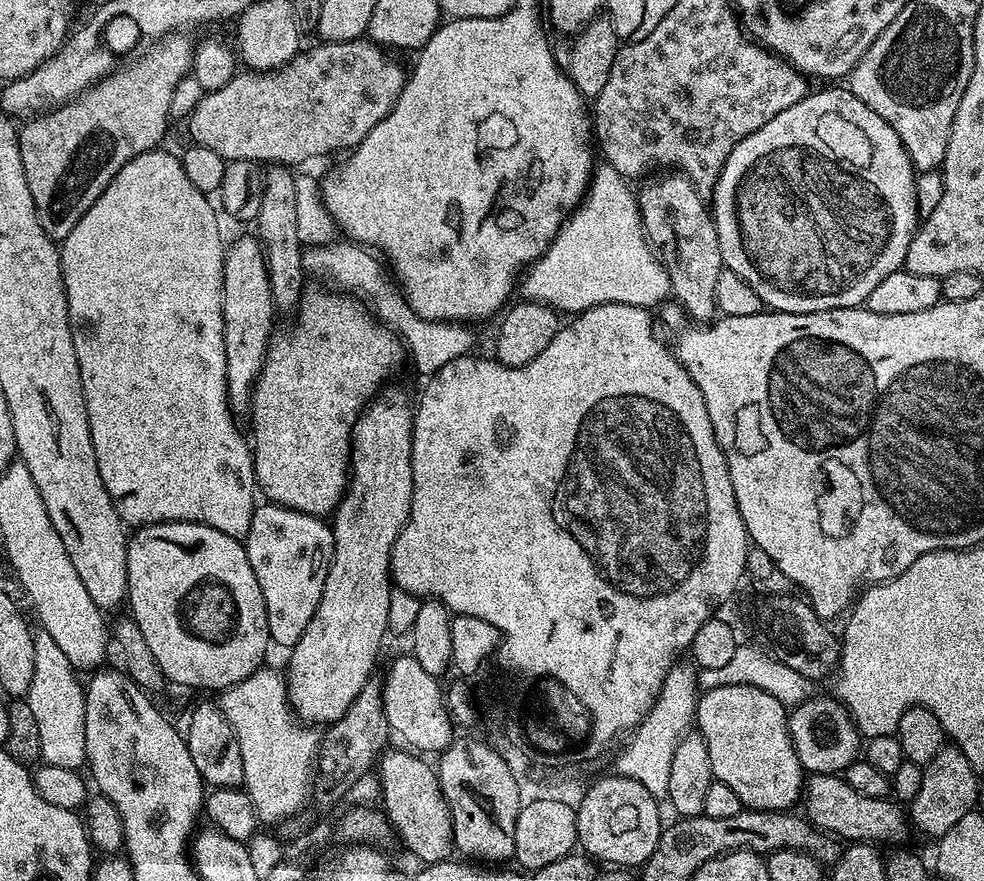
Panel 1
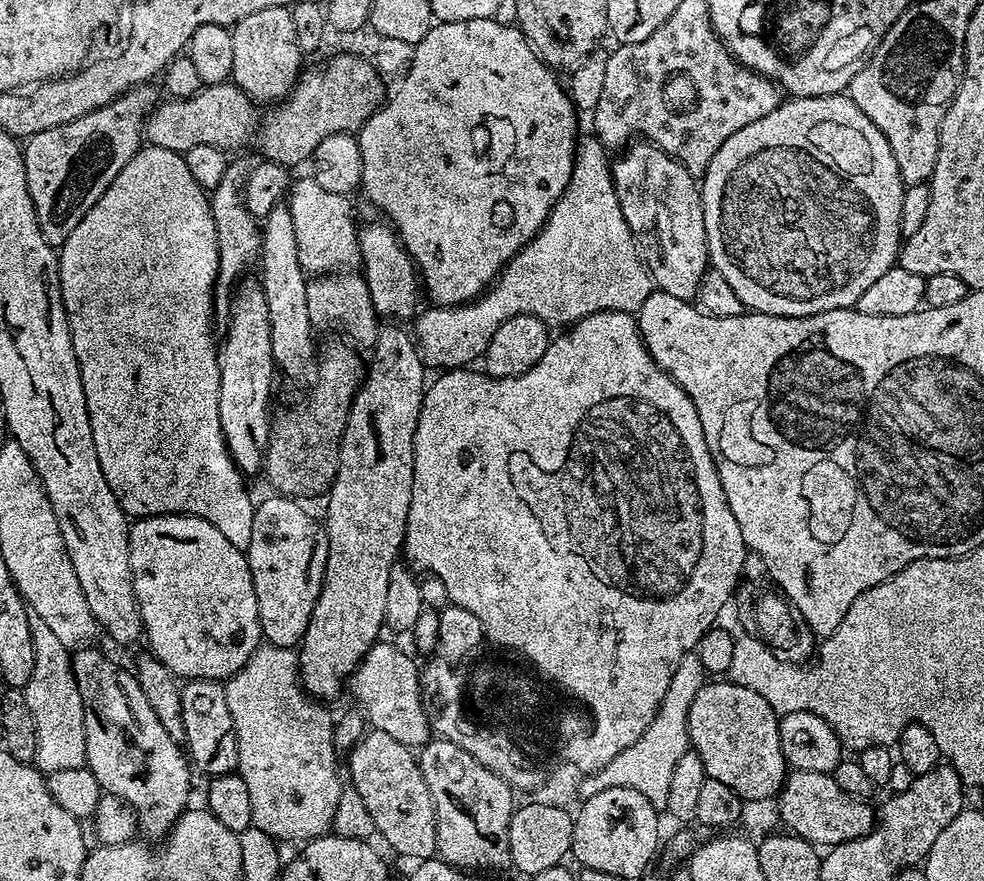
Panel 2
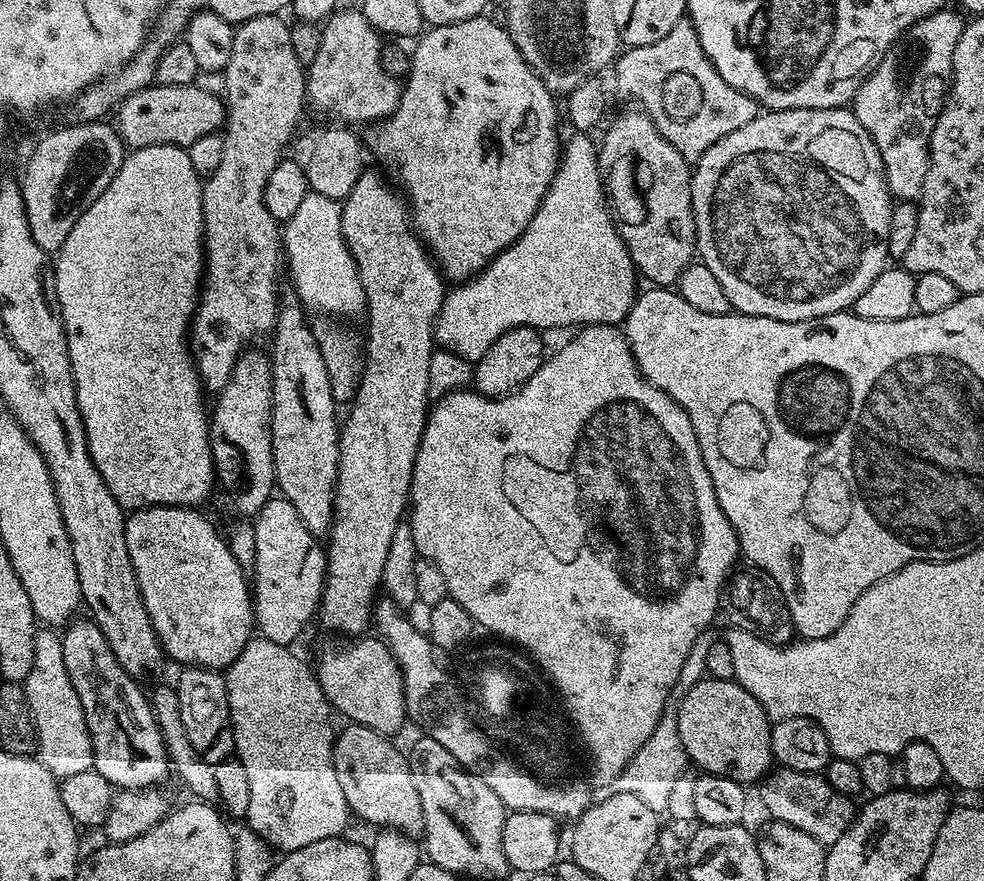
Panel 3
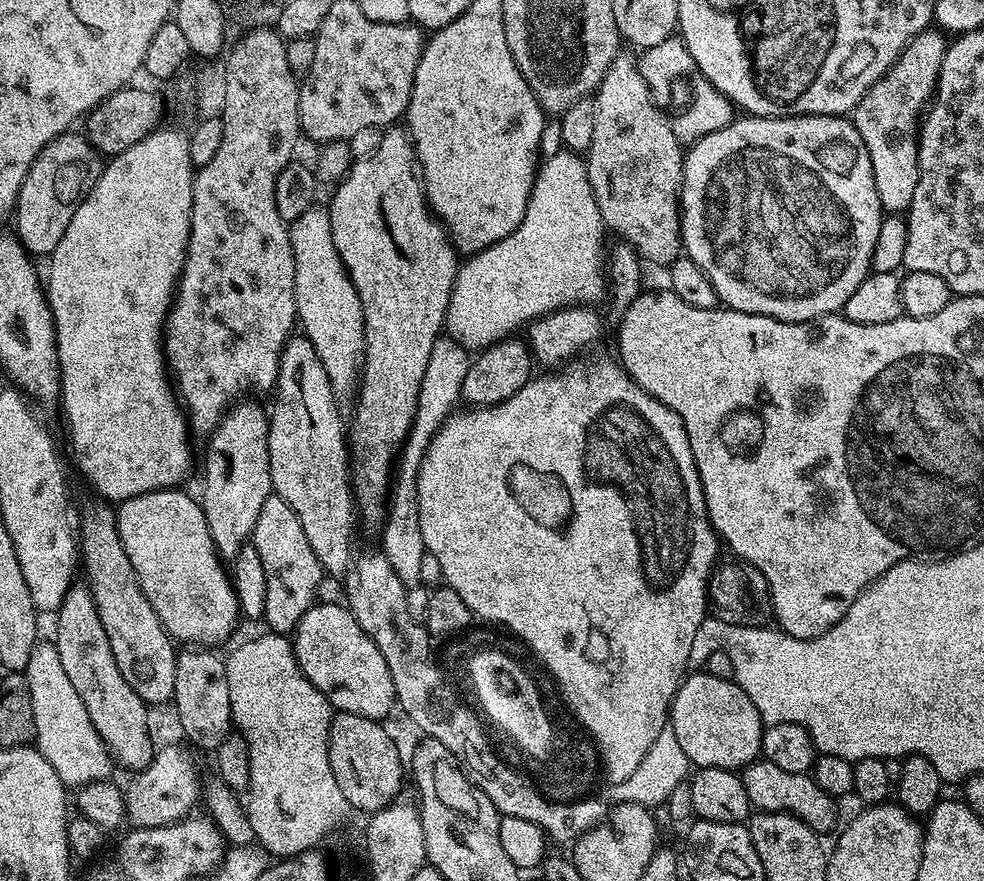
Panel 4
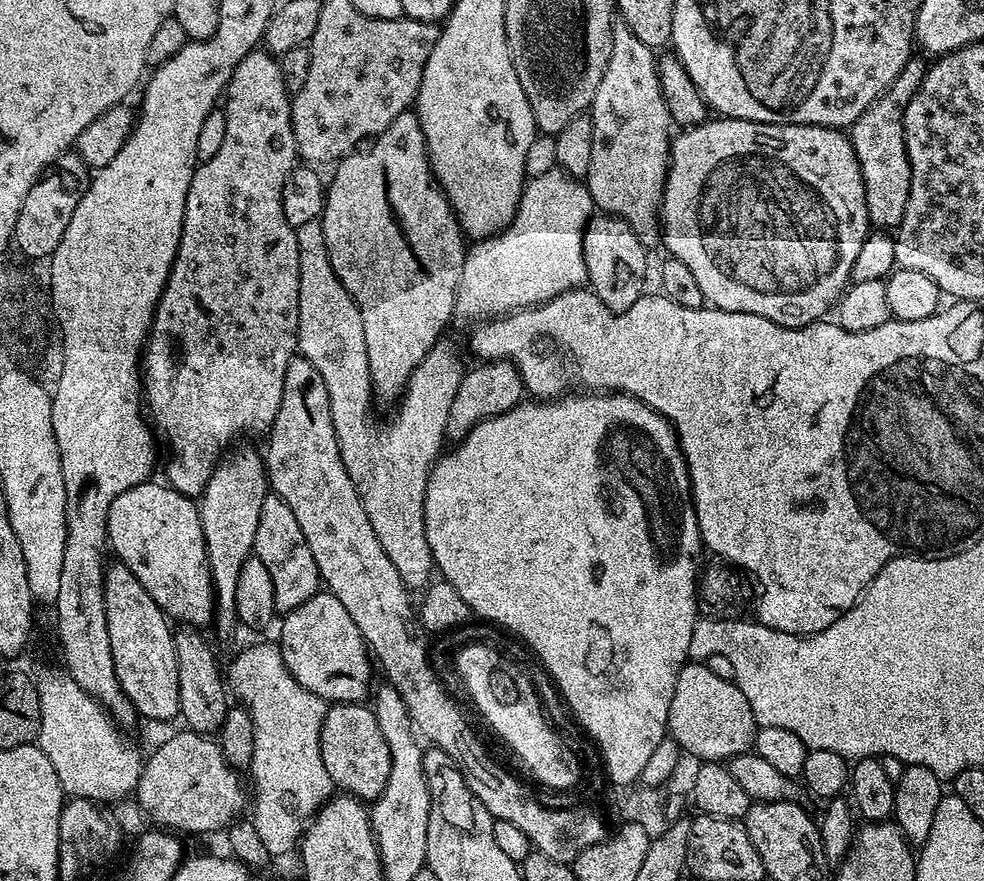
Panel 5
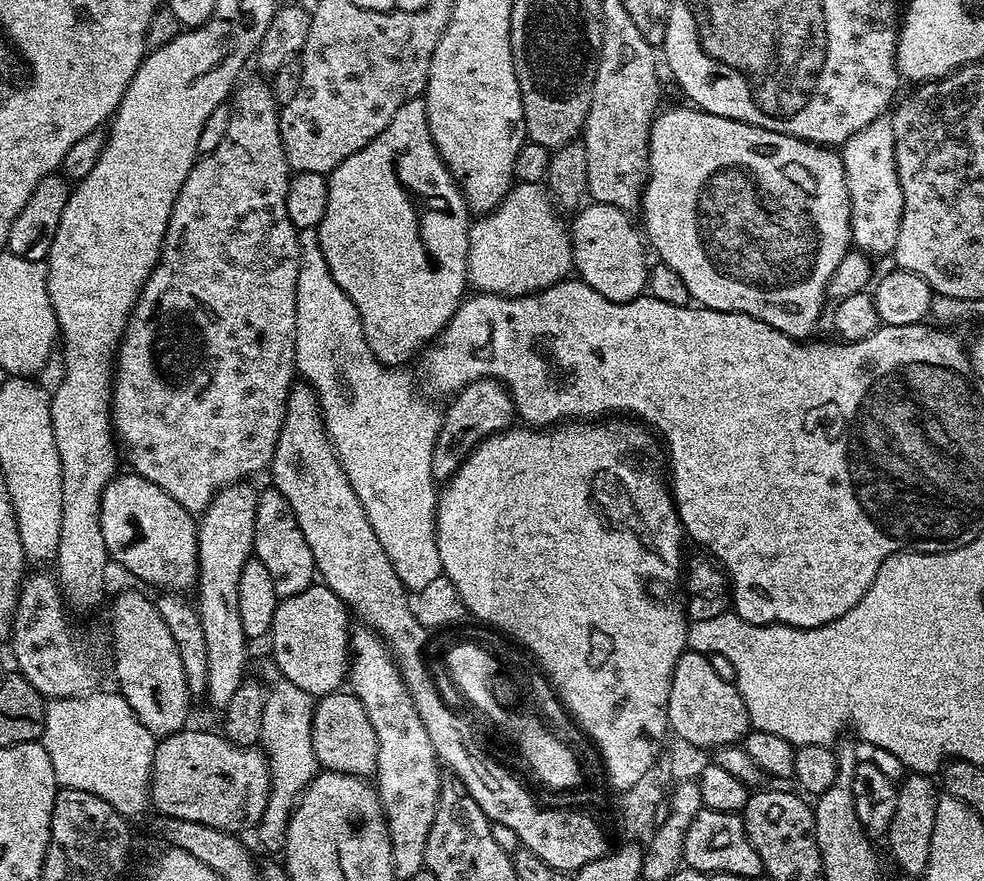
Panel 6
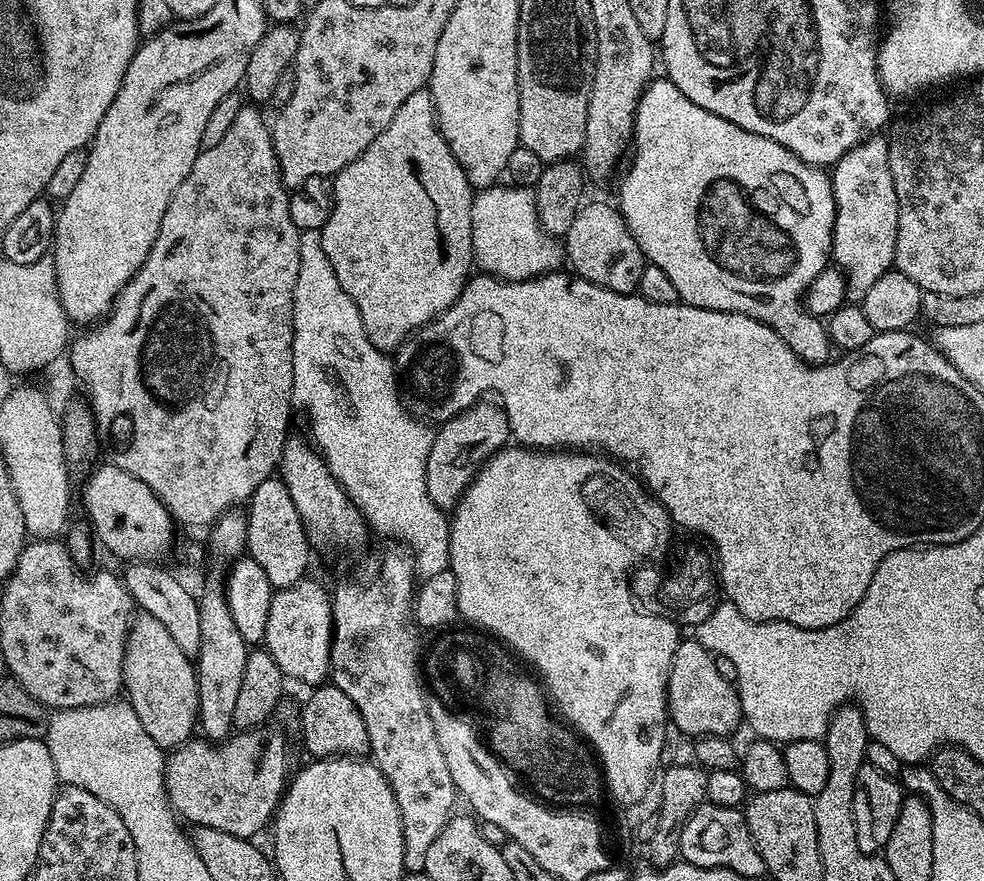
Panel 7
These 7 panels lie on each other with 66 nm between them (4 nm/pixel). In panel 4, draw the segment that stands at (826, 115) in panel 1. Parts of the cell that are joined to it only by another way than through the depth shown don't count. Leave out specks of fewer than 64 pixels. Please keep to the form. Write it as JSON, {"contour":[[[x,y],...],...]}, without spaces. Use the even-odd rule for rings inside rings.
{"contour":[[[744,114],[733,119],[732,123],[727,124],[722,130],[714,130],[714,134],[706,134],[684,152],[684,169],[680,183],[680,243],[682,252],[704,271],[706,278],[710,278],[716,291],[717,301],[723,307],[733,308],[736,312],[745,312],[751,316],[772,316],[775,320],[785,320],[795,324],[803,320],[813,320],[819,316],[839,313],[843,309],[844,303],[850,298],[850,294],[854,294],[854,290],[858,290],[858,286],[862,286],[862,282],[870,275],[874,246],[878,242],[878,230],[885,215],[884,209],[880,206],[878,190],[874,186],[874,170],[870,166],[870,154],[866,150],[866,142],[862,142],[862,134],[858,134],[856,125],[852,123],[851,119],[843,116],[750,116]]]}

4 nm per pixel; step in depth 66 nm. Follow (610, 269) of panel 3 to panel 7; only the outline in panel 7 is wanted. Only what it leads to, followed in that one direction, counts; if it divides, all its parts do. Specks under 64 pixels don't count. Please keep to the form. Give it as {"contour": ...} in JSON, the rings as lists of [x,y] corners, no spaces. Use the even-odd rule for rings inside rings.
{"contour":[[[500,187],[479,189],[472,198],[470,222],[475,263],[479,267],[481,264],[485,273],[506,281],[530,280],[557,271],[562,264],[562,248],[557,237],[540,225],[535,191],[531,187]]]}

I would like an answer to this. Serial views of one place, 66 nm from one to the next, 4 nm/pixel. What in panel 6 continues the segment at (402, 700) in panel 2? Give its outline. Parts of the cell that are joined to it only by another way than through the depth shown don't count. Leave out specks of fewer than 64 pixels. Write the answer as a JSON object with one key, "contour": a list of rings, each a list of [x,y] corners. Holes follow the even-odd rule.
{"contour":[[[313,582],[302,594],[283,597],[274,610],[274,622],[270,633],[272,640],[271,663],[294,686],[302,686],[306,694],[319,698],[339,692],[345,687],[350,663],[350,623],[348,624],[349,609],[323,582]]]}

